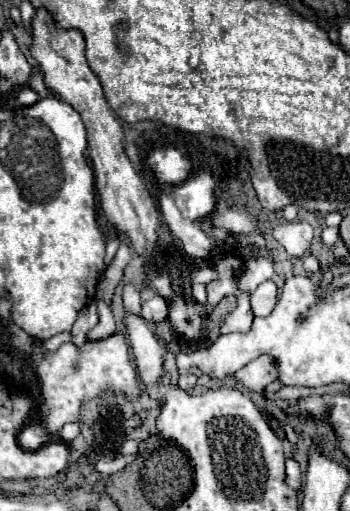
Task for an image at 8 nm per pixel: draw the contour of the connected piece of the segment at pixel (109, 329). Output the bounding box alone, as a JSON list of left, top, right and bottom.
[88,300,116,340]

